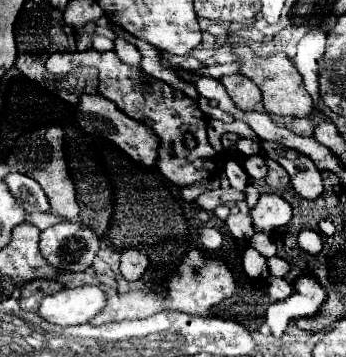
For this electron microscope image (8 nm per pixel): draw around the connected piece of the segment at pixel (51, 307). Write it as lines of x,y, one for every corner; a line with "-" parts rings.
97,285
65,287
57,293
43,297
37,315
61,327
89,323
105,305
105,293

